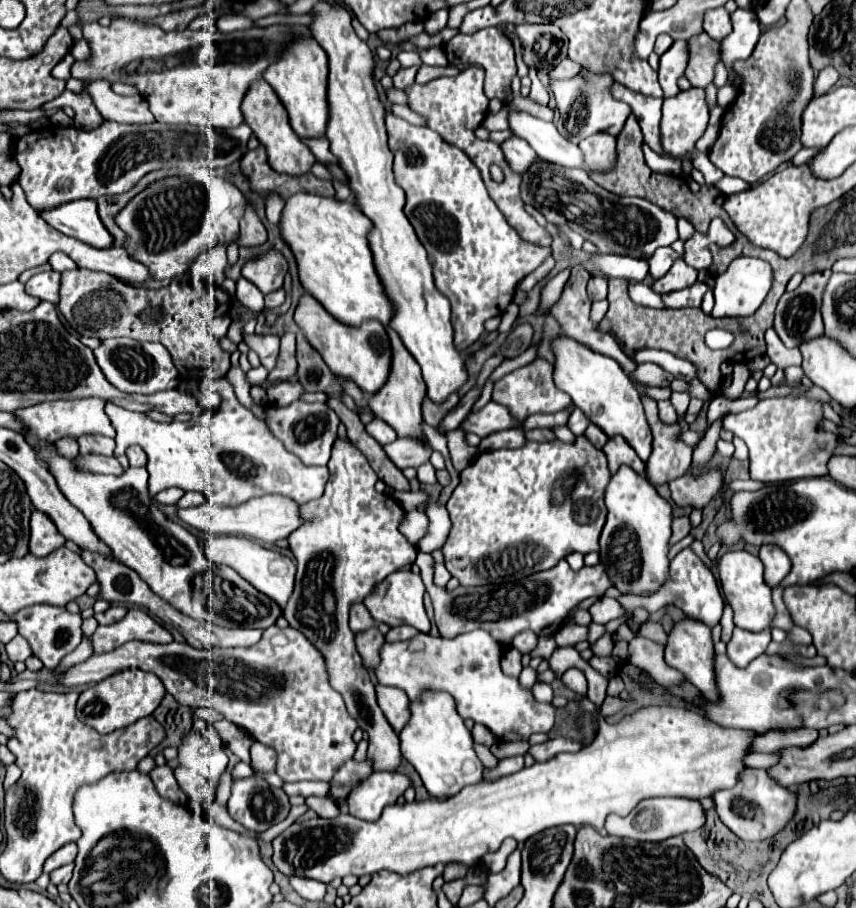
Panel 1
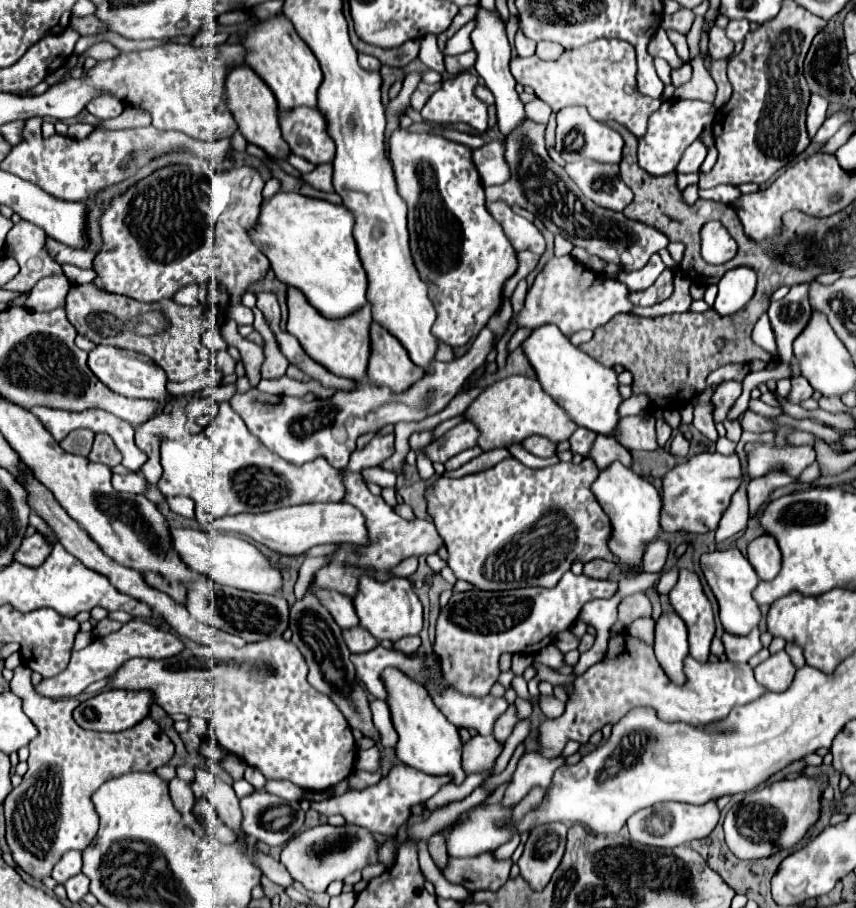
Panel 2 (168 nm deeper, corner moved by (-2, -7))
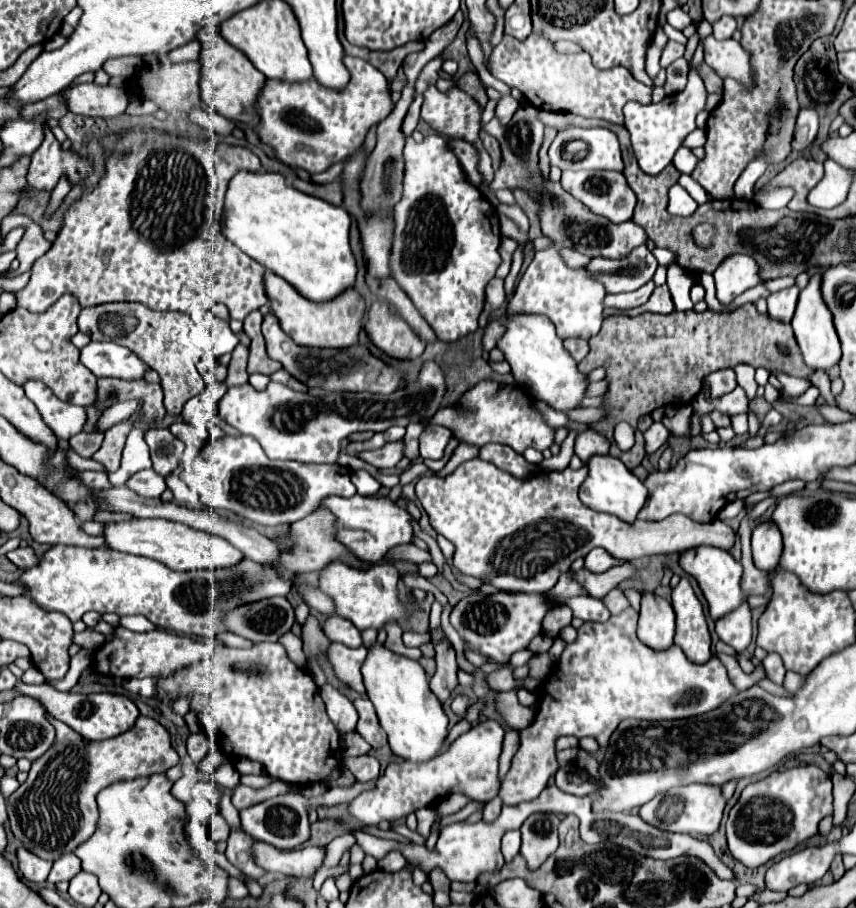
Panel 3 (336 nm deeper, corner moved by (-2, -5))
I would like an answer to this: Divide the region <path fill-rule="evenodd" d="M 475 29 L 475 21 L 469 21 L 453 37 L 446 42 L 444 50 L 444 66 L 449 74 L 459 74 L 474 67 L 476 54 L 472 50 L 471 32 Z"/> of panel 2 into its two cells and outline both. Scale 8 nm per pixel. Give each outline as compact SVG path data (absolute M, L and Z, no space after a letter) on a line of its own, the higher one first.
M469 21L460 30L454 34L453 37L446 42L444 50L442 50L444 56L457 56L464 52L471 51L471 32L475 29L475 21Z
M472 49L471 51L464 52L463 54L459 54L457 56L444 56L445 70L449 74L459 74L474 67L475 60L476 54Z

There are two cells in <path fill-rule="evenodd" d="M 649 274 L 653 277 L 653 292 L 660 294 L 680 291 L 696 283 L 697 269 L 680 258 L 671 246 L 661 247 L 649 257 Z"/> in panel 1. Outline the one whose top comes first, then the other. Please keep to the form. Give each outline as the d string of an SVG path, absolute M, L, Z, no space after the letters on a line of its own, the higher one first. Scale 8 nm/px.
M671 246L661 247L655 250L655 253L649 257L649 274L654 280L664 277L664 275L671 269L674 261L678 261L678 255Z
M679 258L678 261L674 261L673 266L664 277L654 281L652 284L653 292L665 294L670 291L686 289L686 287L694 285L698 281L697 272L697 269L688 265L683 258Z

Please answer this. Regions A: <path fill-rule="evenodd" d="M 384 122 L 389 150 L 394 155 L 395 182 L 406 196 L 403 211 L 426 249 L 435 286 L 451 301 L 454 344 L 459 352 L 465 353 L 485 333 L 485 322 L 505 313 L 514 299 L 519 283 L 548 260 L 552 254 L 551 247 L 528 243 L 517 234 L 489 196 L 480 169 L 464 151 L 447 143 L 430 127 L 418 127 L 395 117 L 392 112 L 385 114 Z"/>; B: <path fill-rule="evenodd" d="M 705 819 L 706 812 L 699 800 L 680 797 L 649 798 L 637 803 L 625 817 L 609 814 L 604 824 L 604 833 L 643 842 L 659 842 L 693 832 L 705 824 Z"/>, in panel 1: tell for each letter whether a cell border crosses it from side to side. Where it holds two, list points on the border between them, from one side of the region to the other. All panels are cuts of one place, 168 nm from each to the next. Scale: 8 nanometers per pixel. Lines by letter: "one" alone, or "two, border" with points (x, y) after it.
A: one
B: one

